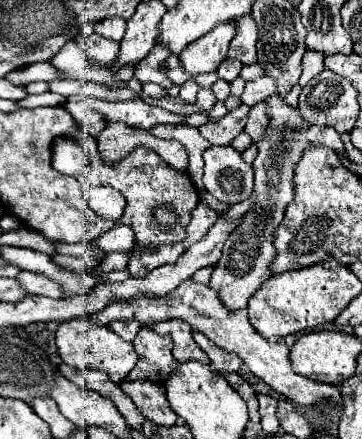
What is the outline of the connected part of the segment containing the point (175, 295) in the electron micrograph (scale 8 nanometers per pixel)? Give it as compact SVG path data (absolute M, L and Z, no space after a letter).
M194 279L182 281L166 297L132 297L126 301L114 301L114 303L110 303L110 307L106 307L100 313L94 313L90 317L90 321L100 323L100 325L108 325L112 321L138 321L140 325L148 325L148 323L156 323L156 321L168 321L168 319L182 319L192 329L198 329L200 333L204 333L218 347L222 347L230 353L236 353L256 377L260 377L274 391L278 391L280 395L284 395L286 399L290 399L294 403L312 405L312 403L322 401L322 399L328 399L332 403L340 403L342 395L340 395L338 387L312 381L310 377L304 377L304 375L292 371L292 365L288 359L288 353L290 353L288 345L270 343L262 335L258 335L258 331L254 331L254 327L248 319L248 309L230 311L220 301L218 291L210 289L208 285L196 283Z

